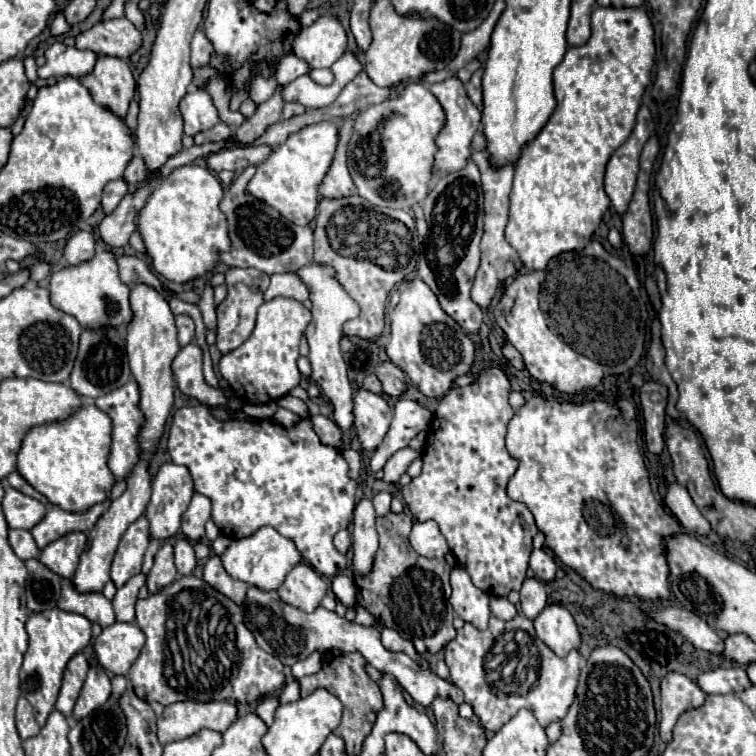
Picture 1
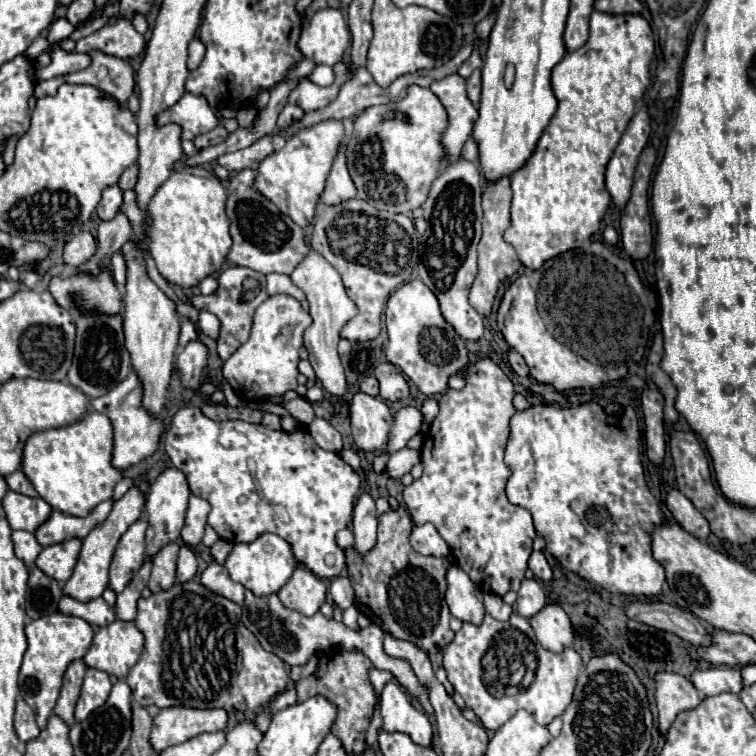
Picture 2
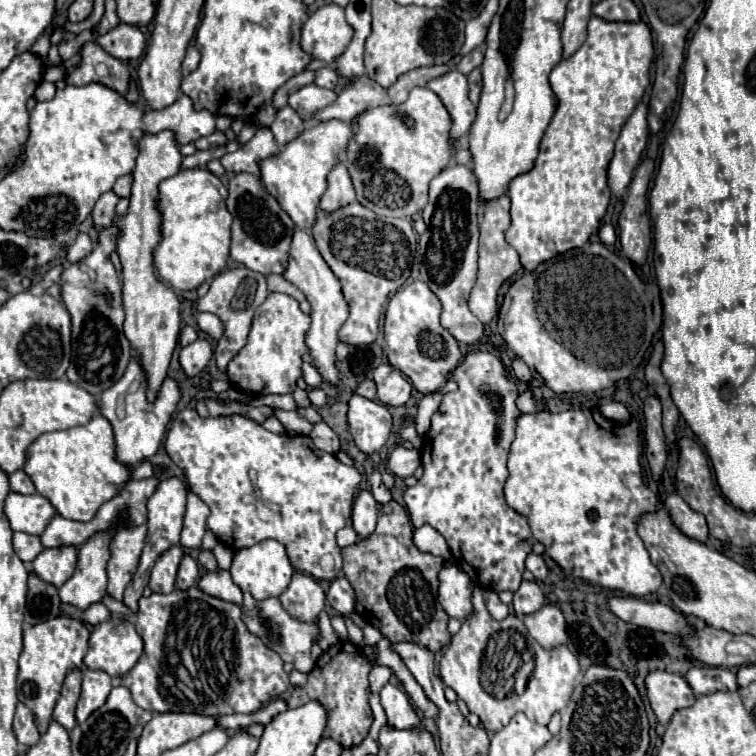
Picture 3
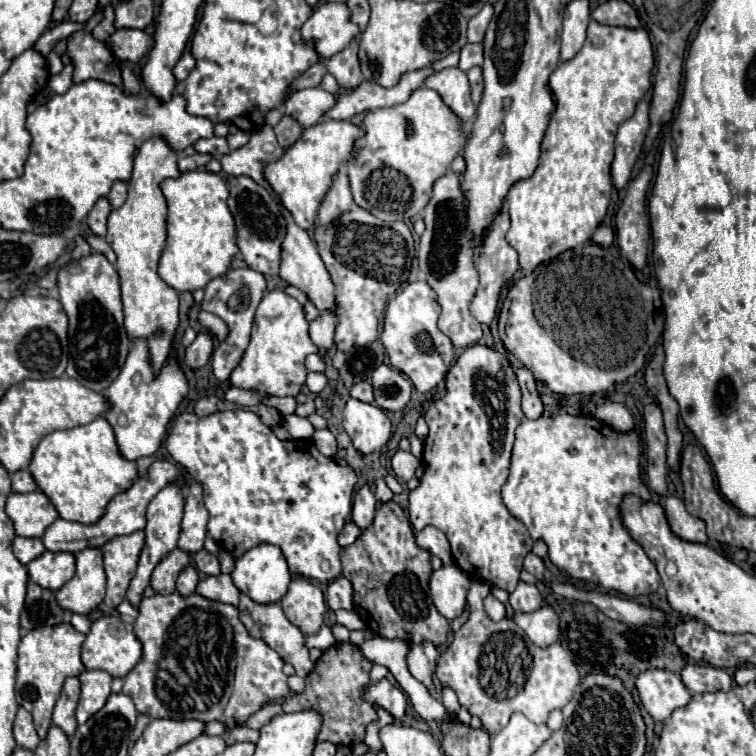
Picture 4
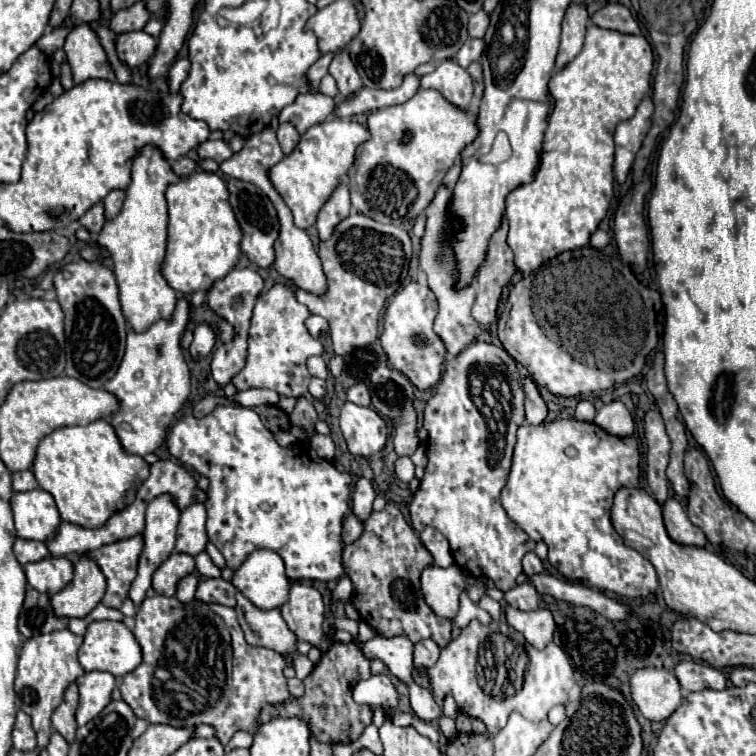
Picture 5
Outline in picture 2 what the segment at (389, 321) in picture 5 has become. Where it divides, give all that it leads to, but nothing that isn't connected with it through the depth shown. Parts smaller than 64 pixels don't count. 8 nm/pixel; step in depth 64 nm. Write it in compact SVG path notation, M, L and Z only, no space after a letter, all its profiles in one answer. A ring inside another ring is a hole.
M422 280L406 282L390 296L386 306L386 332L386 358L396 368L400 368L426 396L442 394L448 388L448 378L464 370L468 364L468 350L464 340L444 320L436 296Z

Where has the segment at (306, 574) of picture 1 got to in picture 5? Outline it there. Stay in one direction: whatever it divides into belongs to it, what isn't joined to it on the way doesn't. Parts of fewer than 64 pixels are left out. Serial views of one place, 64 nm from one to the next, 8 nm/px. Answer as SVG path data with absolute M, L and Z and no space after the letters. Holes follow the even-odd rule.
M294 582L290 588L290 598L280 612L298 640L320 646L324 638L324 602L322 594L314 586Z

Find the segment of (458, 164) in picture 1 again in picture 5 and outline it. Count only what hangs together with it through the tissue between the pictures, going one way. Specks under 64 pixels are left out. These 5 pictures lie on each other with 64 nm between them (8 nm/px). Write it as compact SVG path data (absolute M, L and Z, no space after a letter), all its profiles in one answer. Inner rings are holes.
M454 58L440 62L434 72L424 74L420 78L420 88L432 88L442 92L448 102L456 104L462 110L468 110L472 100L472 78L466 68L456 64Z

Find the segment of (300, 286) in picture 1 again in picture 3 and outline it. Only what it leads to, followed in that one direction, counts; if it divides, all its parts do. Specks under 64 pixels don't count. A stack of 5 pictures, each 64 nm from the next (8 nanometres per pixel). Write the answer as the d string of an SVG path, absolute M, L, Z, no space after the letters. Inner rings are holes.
M268 276L268 290L270 292L284 292L284 294L296 298L298 302L302 302L305 299L304 294L296 286L286 282L282 276Z

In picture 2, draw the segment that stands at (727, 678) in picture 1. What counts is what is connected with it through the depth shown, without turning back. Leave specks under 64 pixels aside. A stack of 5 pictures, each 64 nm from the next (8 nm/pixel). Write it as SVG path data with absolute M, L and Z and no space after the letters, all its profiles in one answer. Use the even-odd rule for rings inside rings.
M712 666L708 670L696 670L690 676L690 680L702 698L716 696L720 692L740 692L742 690L742 676L738 668Z

